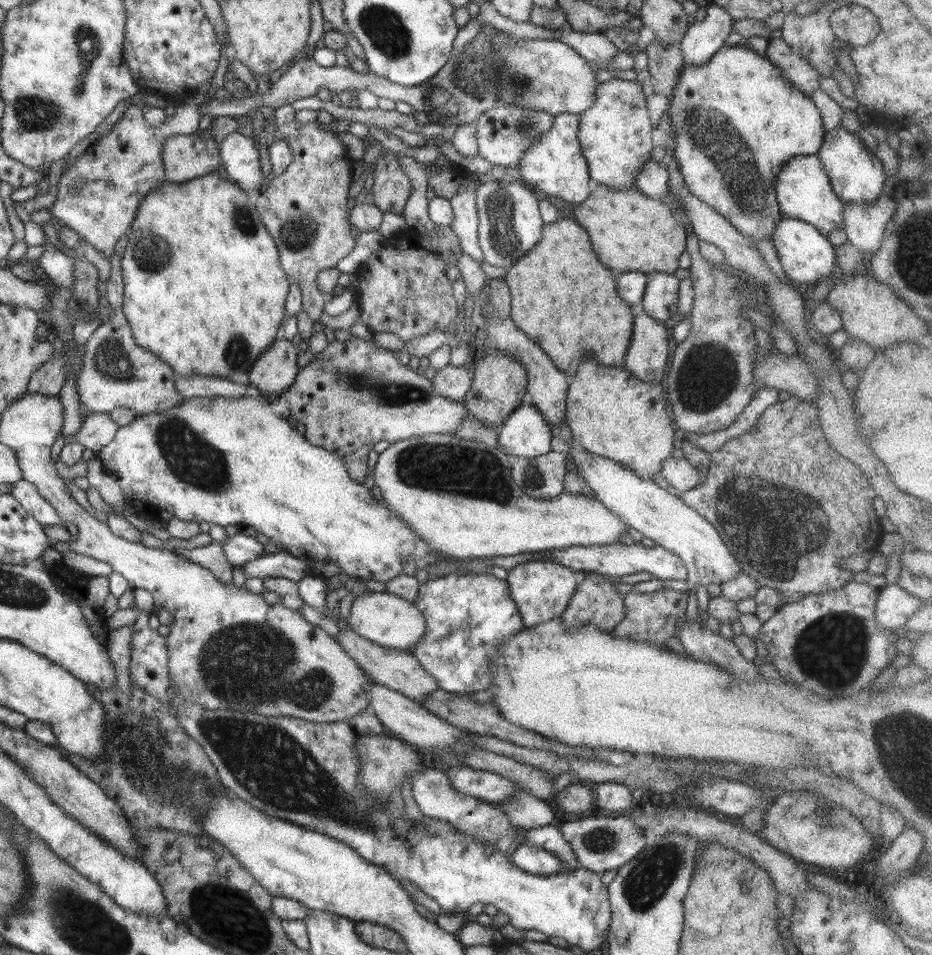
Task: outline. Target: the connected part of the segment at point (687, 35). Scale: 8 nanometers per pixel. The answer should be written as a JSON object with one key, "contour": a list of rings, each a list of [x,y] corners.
{"contour":[[[707,4],[705,17],[694,21],[685,30],[683,38],[678,42],[684,64],[701,66],[705,64],[731,33],[733,18],[723,8]]]}

